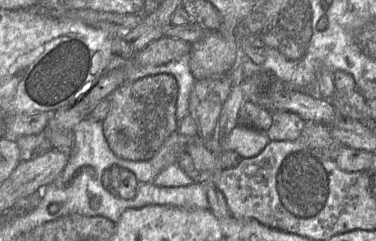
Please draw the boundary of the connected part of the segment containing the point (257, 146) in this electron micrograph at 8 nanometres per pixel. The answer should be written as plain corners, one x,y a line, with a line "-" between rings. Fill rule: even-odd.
237,125
220,143
220,151
234,150
243,158
258,155
270,142
267,132

